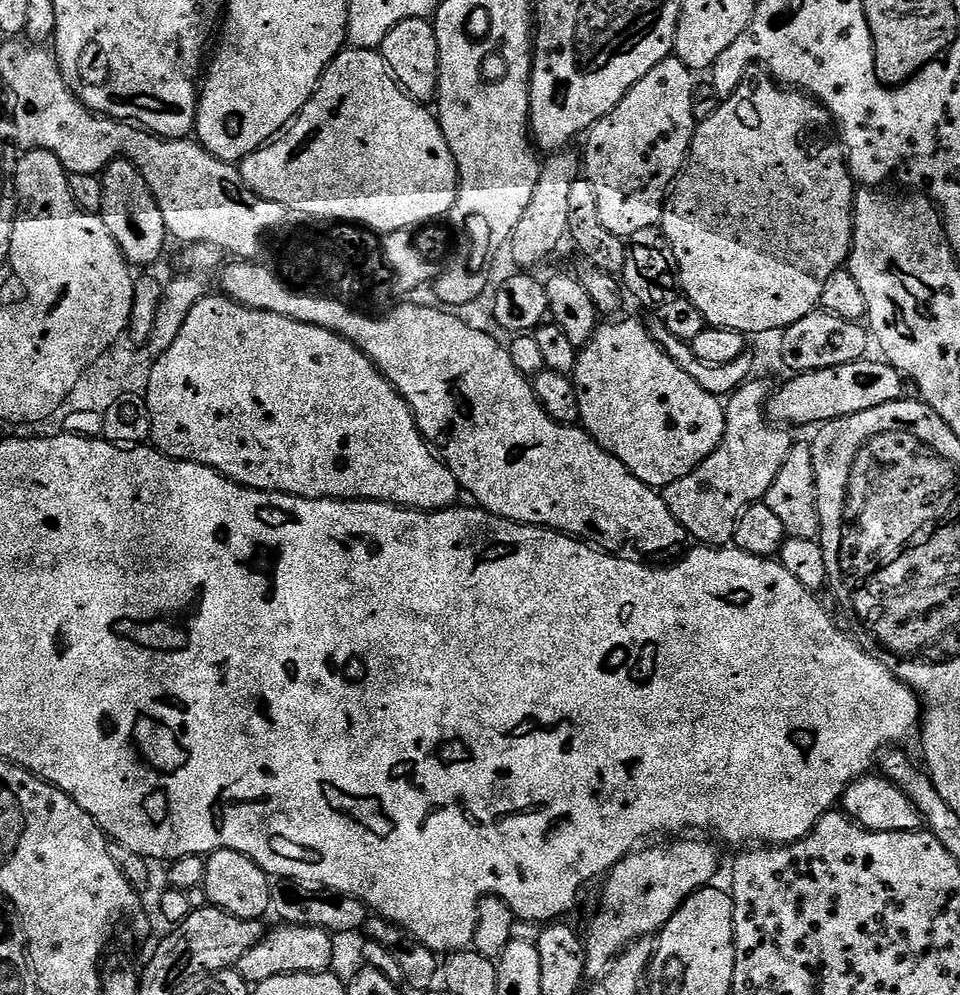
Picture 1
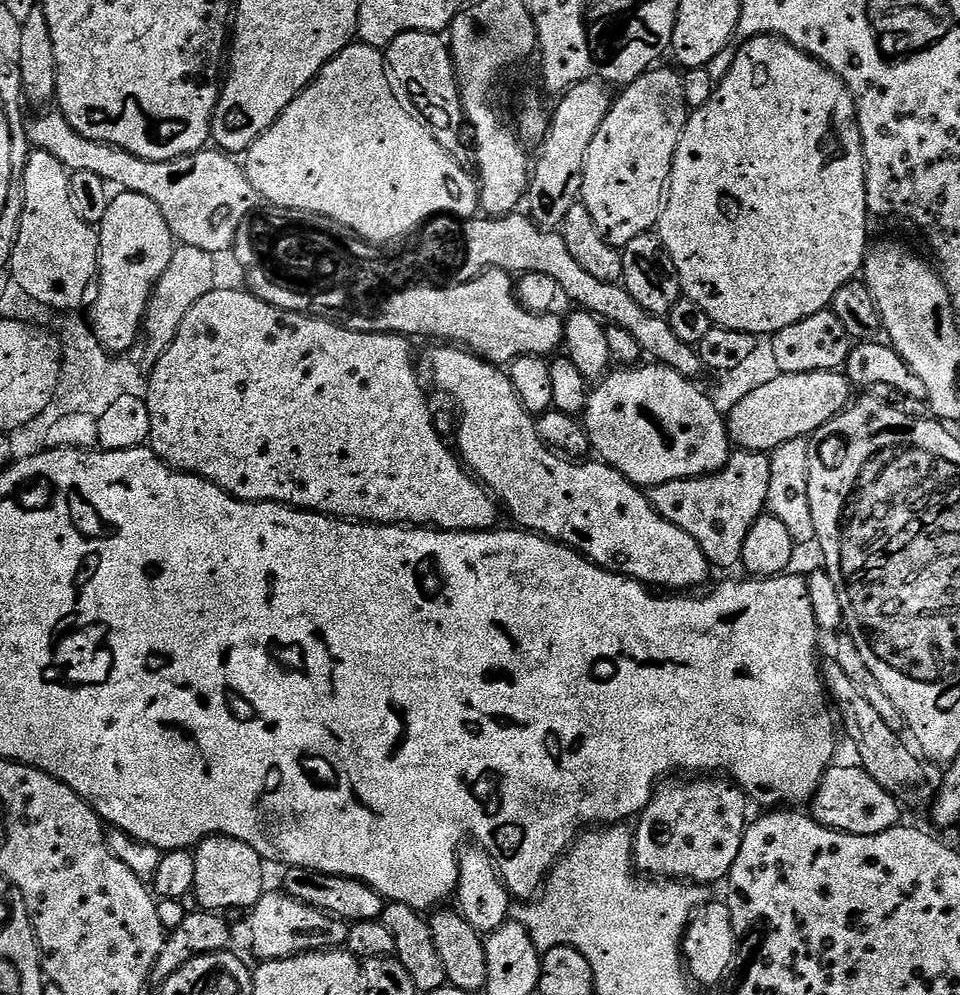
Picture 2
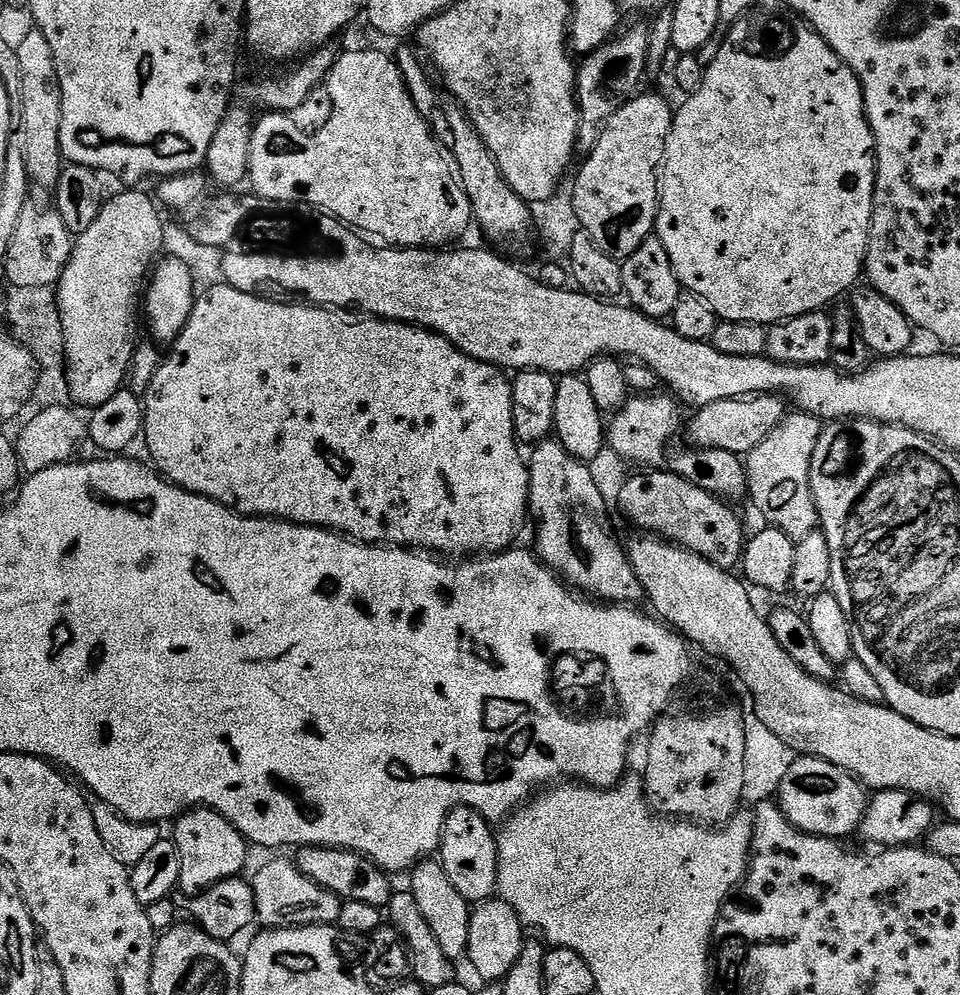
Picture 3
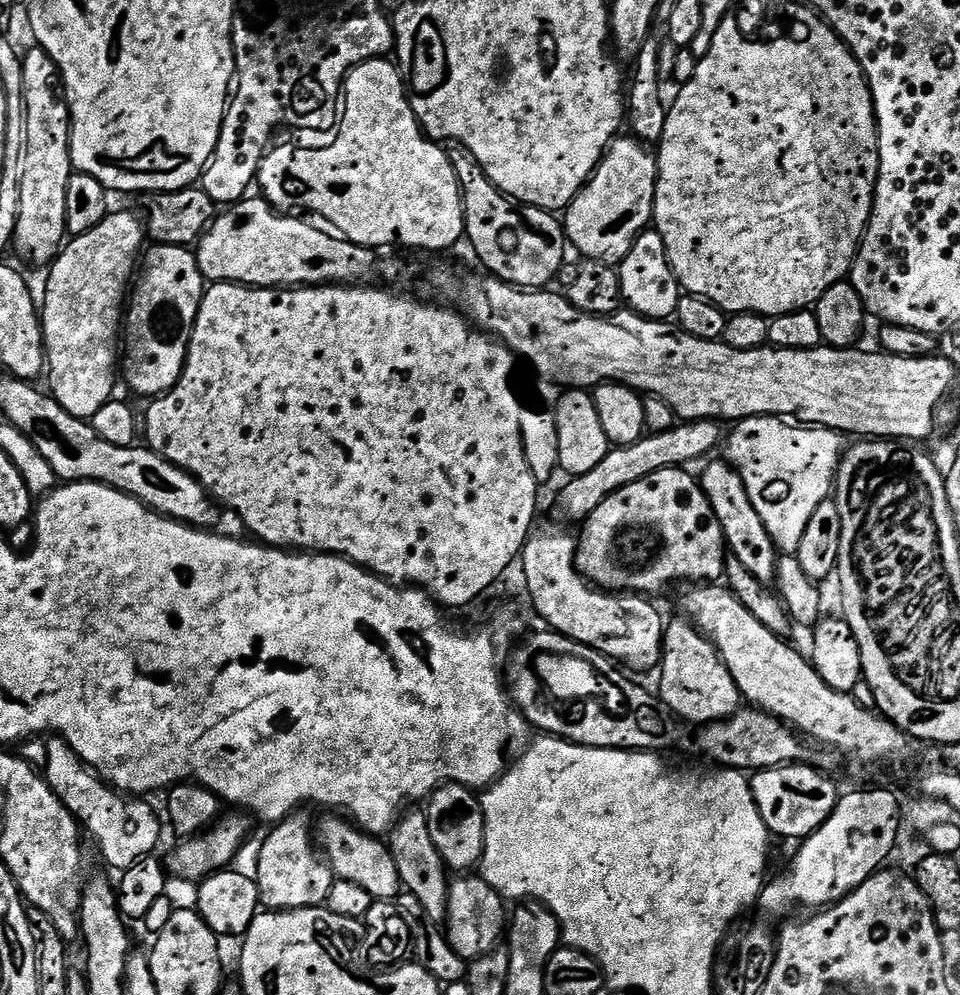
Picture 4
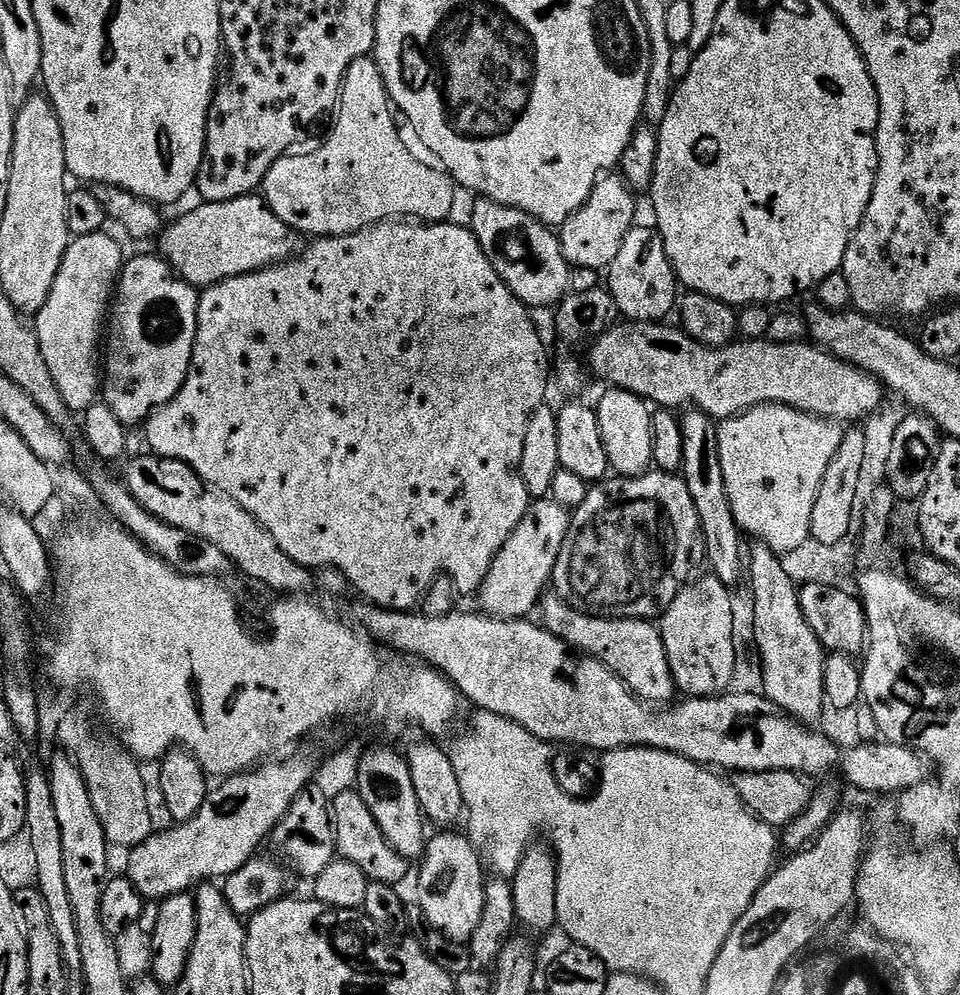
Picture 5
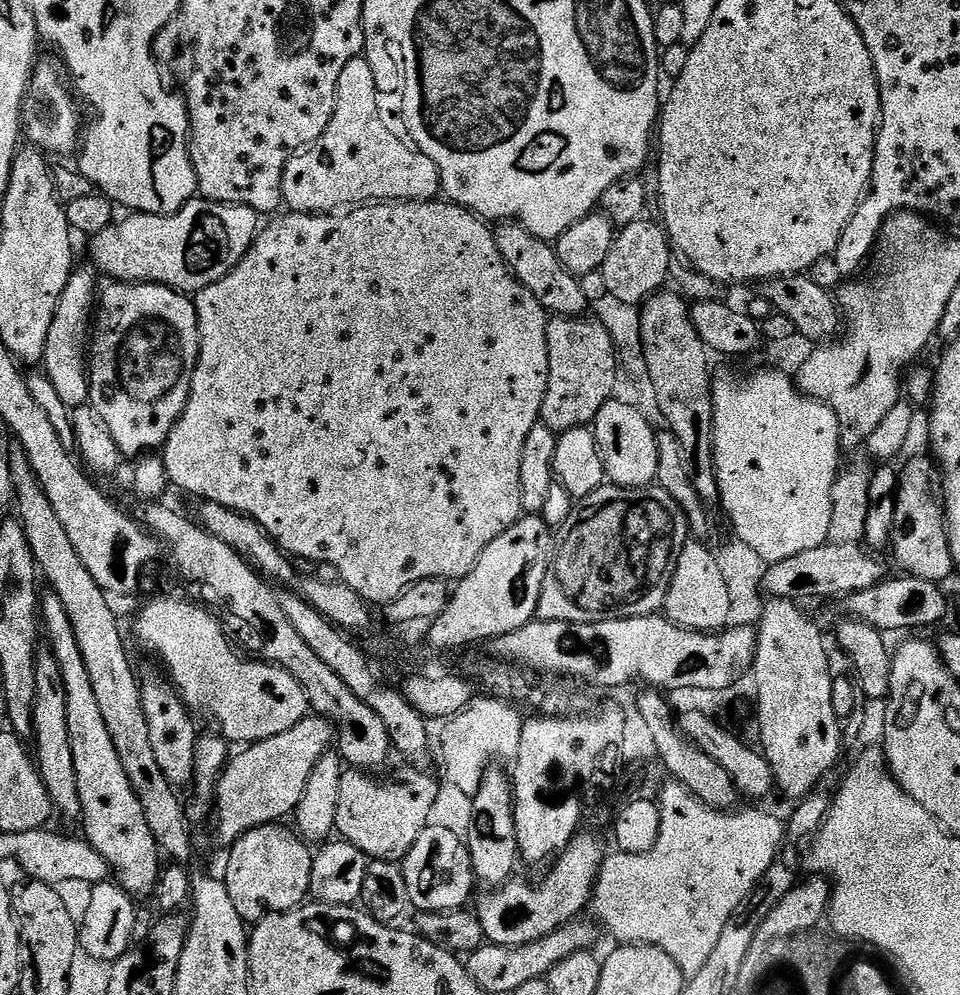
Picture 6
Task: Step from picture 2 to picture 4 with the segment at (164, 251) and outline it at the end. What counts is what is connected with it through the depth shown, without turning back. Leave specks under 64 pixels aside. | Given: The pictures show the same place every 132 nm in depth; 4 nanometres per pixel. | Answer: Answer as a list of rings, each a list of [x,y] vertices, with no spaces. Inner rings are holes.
[[[115,212],[98,222],[94,230],[71,237],[61,248],[55,260],[54,283],[48,283],[47,316],[40,317],[41,324],[48,320],[44,350],[46,370],[52,376],[46,384],[49,389],[56,384],[50,395],[59,402],[62,410],[74,414],[79,420],[91,421],[97,416],[109,403],[116,380],[118,384],[122,309],[130,281],[138,268],[138,257],[146,244],[146,228],[142,220],[140,222],[132,212]]]

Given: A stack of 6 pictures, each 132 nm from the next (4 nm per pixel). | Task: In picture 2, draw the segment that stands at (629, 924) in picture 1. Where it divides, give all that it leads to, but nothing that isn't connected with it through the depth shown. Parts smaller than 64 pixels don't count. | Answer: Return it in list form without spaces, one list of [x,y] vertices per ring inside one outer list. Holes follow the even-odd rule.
[[[727,778],[676,779],[665,779],[657,787],[650,802],[635,821],[632,842],[635,871],[649,878],[667,878],[712,886],[715,880],[723,881],[727,877],[728,871],[734,866],[734,858],[738,858],[738,850],[742,850],[744,830],[750,823],[750,801],[742,789],[735,787]]]

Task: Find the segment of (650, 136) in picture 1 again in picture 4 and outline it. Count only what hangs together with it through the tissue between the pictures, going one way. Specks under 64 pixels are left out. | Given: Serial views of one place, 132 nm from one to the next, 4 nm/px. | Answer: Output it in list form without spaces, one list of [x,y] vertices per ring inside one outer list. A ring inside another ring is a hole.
[[[620,139],[608,145],[604,159],[562,216],[567,243],[576,247],[585,261],[613,266],[630,254],[640,233],[653,223],[656,197],[656,156],[648,153],[639,139]]]

